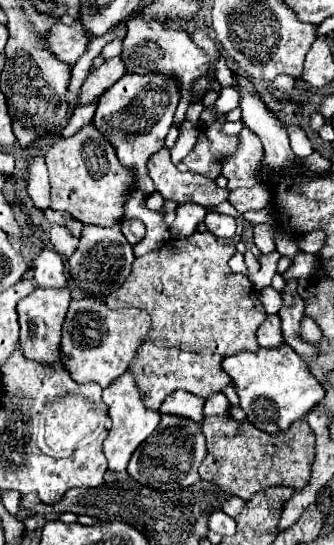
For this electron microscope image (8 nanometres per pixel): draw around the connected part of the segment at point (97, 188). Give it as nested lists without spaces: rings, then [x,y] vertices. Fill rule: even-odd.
[[[94,125],[82,127],[76,135],[60,139],[48,147],[46,165],[50,171],[52,209],[68,211],[78,221],[102,227],[108,227],[122,217],[124,193],[132,183],[132,173],[120,165],[114,147]]]

